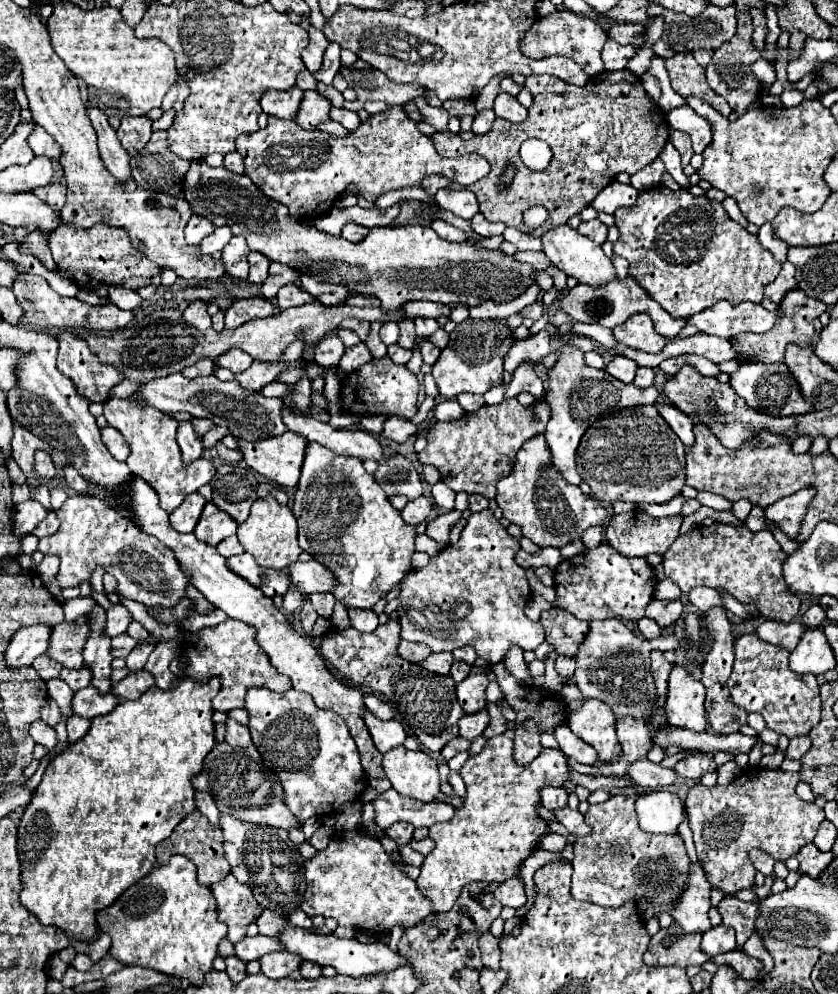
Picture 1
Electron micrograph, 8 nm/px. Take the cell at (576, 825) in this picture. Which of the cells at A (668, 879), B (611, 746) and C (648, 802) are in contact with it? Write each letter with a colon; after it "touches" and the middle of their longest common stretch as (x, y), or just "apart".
A: touches (587, 825)
B: apart
C: apart

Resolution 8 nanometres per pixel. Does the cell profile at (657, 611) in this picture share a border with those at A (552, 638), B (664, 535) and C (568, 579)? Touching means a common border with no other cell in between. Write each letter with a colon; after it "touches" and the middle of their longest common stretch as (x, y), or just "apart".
A: apart
B: apart
C: touches (646, 607)

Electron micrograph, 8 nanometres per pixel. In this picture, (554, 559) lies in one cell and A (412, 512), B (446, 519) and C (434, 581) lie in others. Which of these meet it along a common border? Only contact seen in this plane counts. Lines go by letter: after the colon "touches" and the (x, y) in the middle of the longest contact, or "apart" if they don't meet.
A: apart
B: apart
C: touches (516, 561)

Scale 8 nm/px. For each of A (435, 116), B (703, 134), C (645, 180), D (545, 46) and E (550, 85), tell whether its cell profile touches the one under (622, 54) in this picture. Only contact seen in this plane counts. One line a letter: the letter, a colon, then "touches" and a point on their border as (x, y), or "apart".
A: apart
B: apart
C: apart
D: touches (600, 55)
E: touches (616, 69)

